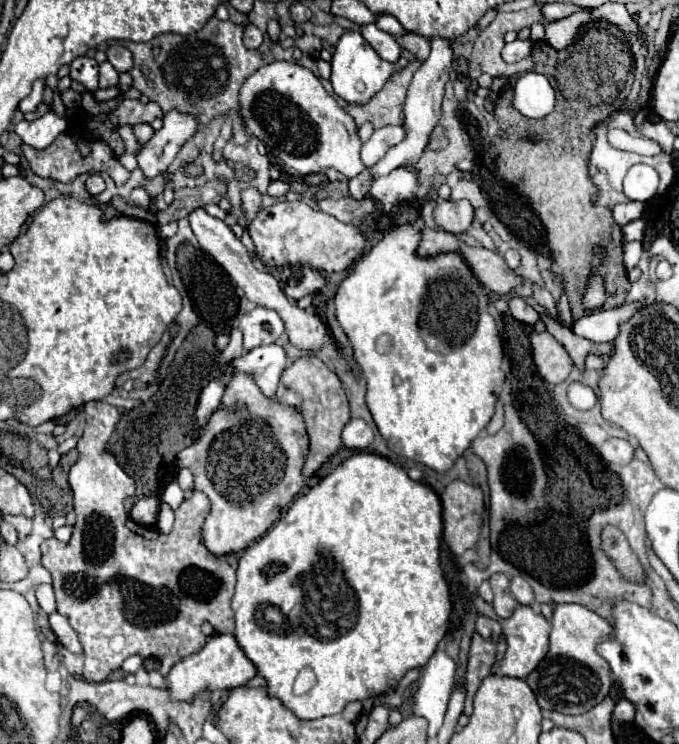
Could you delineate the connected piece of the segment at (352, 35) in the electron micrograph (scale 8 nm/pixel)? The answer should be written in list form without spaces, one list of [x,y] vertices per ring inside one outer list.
[[[348,31],[338,41],[334,57],[332,57],[330,63],[332,63],[330,81],[332,81],[334,93],[338,97],[342,97],[350,105],[366,105],[386,85],[390,75],[394,71],[405,68],[409,61],[405,58],[400,58],[398,63],[392,65],[392,63],[380,59],[380,55],[364,41],[364,37],[358,31]]]

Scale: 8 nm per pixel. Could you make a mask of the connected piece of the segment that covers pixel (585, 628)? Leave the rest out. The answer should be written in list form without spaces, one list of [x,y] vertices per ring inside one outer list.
[[[558,605],[554,607],[554,619],[552,619],[552,633],[550,633],[550,651],[546,655],[546,659],[538,665],[538,669],[534,669],[528,675],[528,685],[530,689],[536,693],[538,703],[542,709],[552,709],[552,711],[560,711],[560,713],[568,713],[568,715],[578,715],[578,713],[586,713],[592,707],[596,707],[610,691],[612,679],[610,679],[610,665],[606,663],[606,659],[602,659],[602,655],[598,653],[598,645],[602,641],[612,639],[614,629],[612,625],[602,619],[600,615],[596,615],[594,611],[582,607],[582,605]]]

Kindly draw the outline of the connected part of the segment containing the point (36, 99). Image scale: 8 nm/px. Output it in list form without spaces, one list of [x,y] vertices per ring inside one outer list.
[[[42,79],[34,81],[34,85],[32,85],[32,93],[30,93],[26,99],[20,101],[18,109],[20,109],[22,113],[30,113],[30,111],[34,111],[34,109],[42,103],[42,91],[44,91],[44,81],[42,81]]]

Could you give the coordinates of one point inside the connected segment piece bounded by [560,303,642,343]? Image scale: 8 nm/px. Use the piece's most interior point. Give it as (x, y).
(601, 326)

